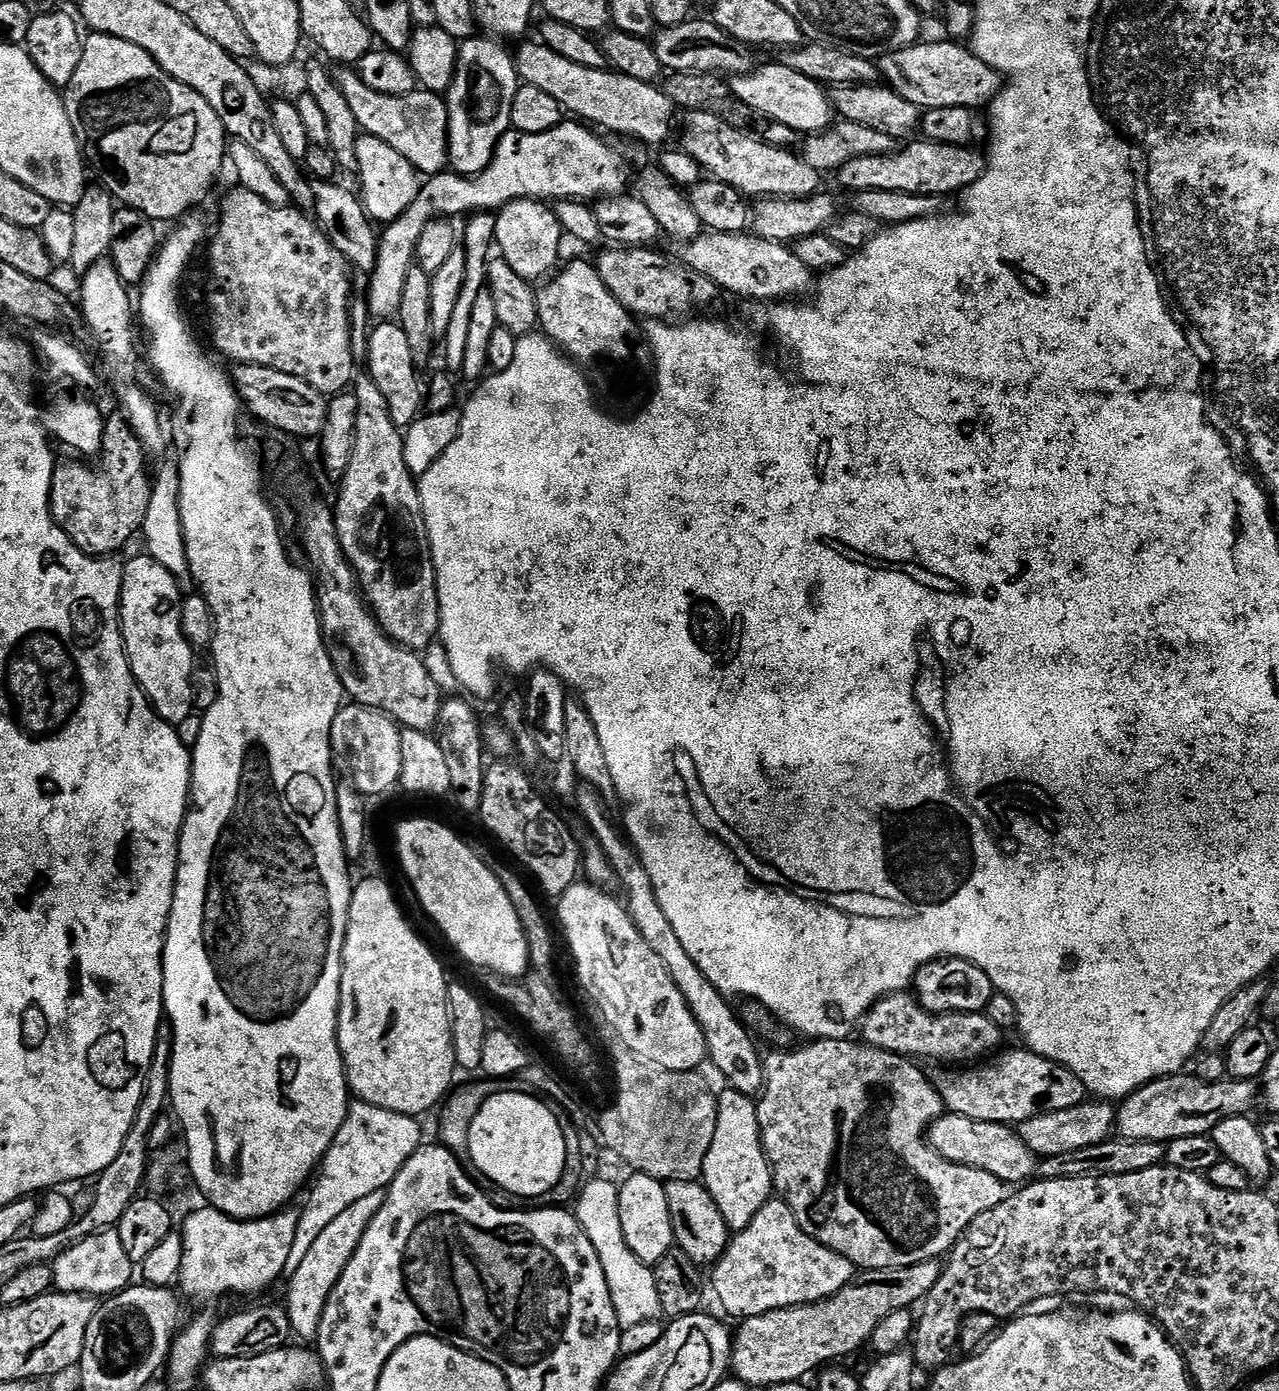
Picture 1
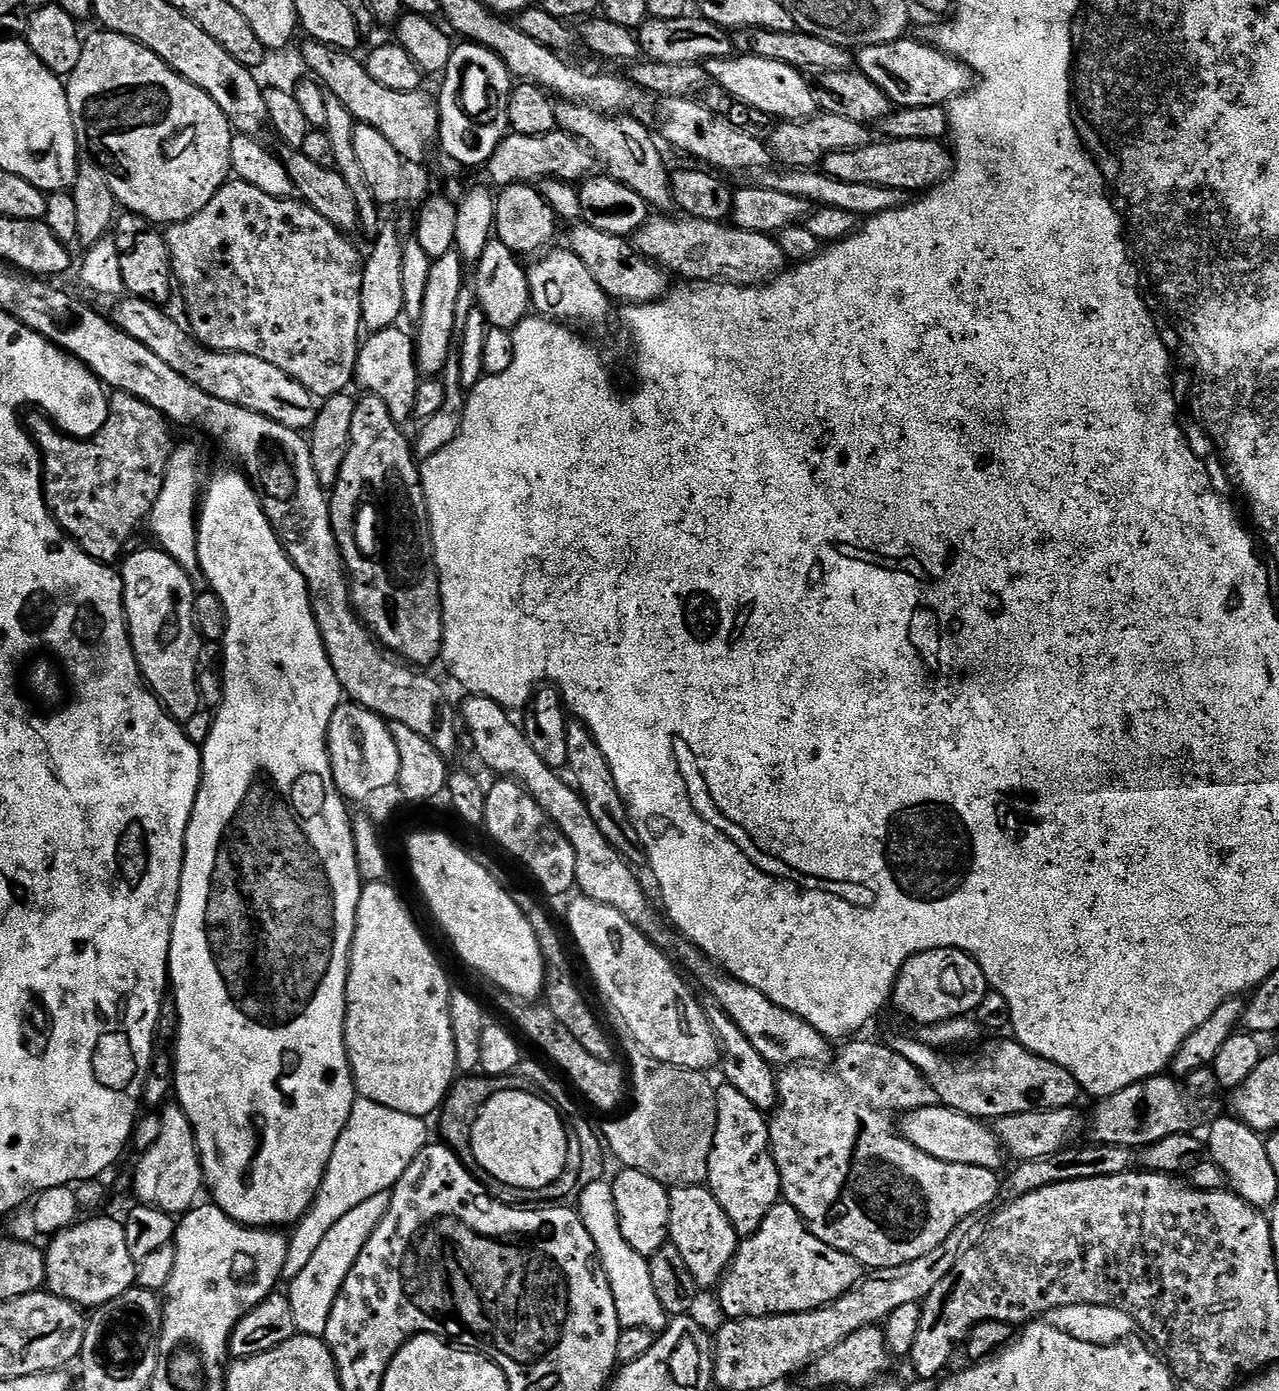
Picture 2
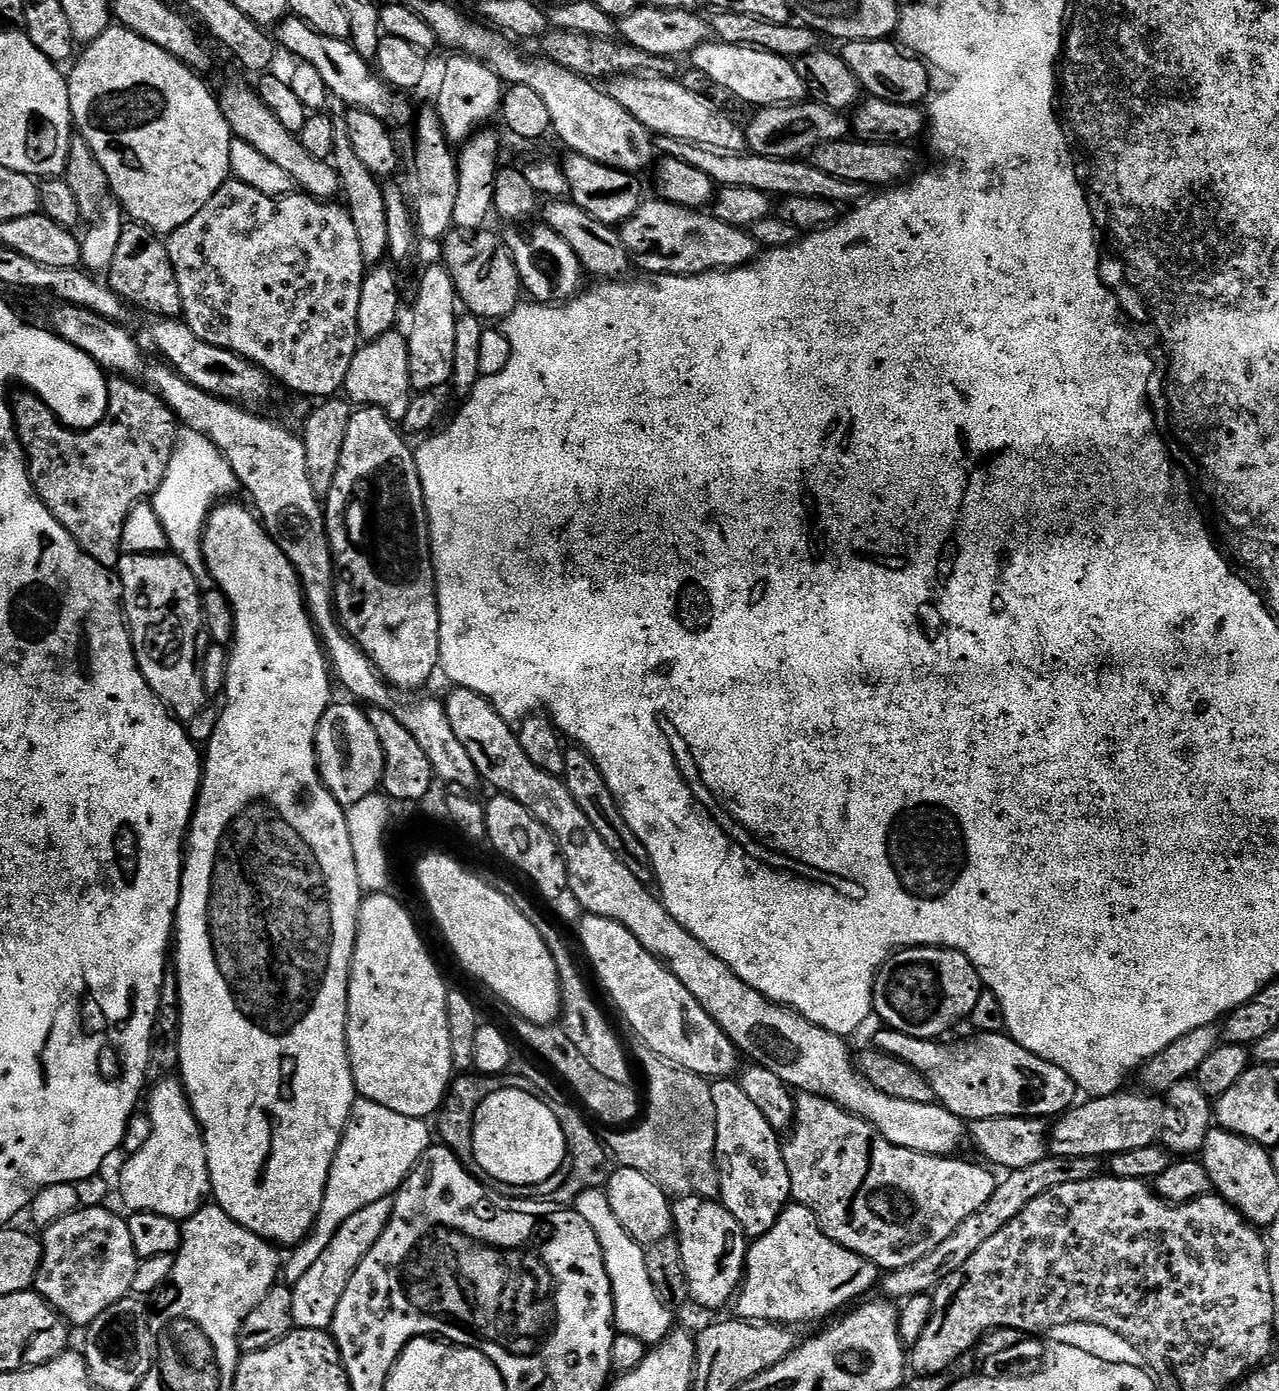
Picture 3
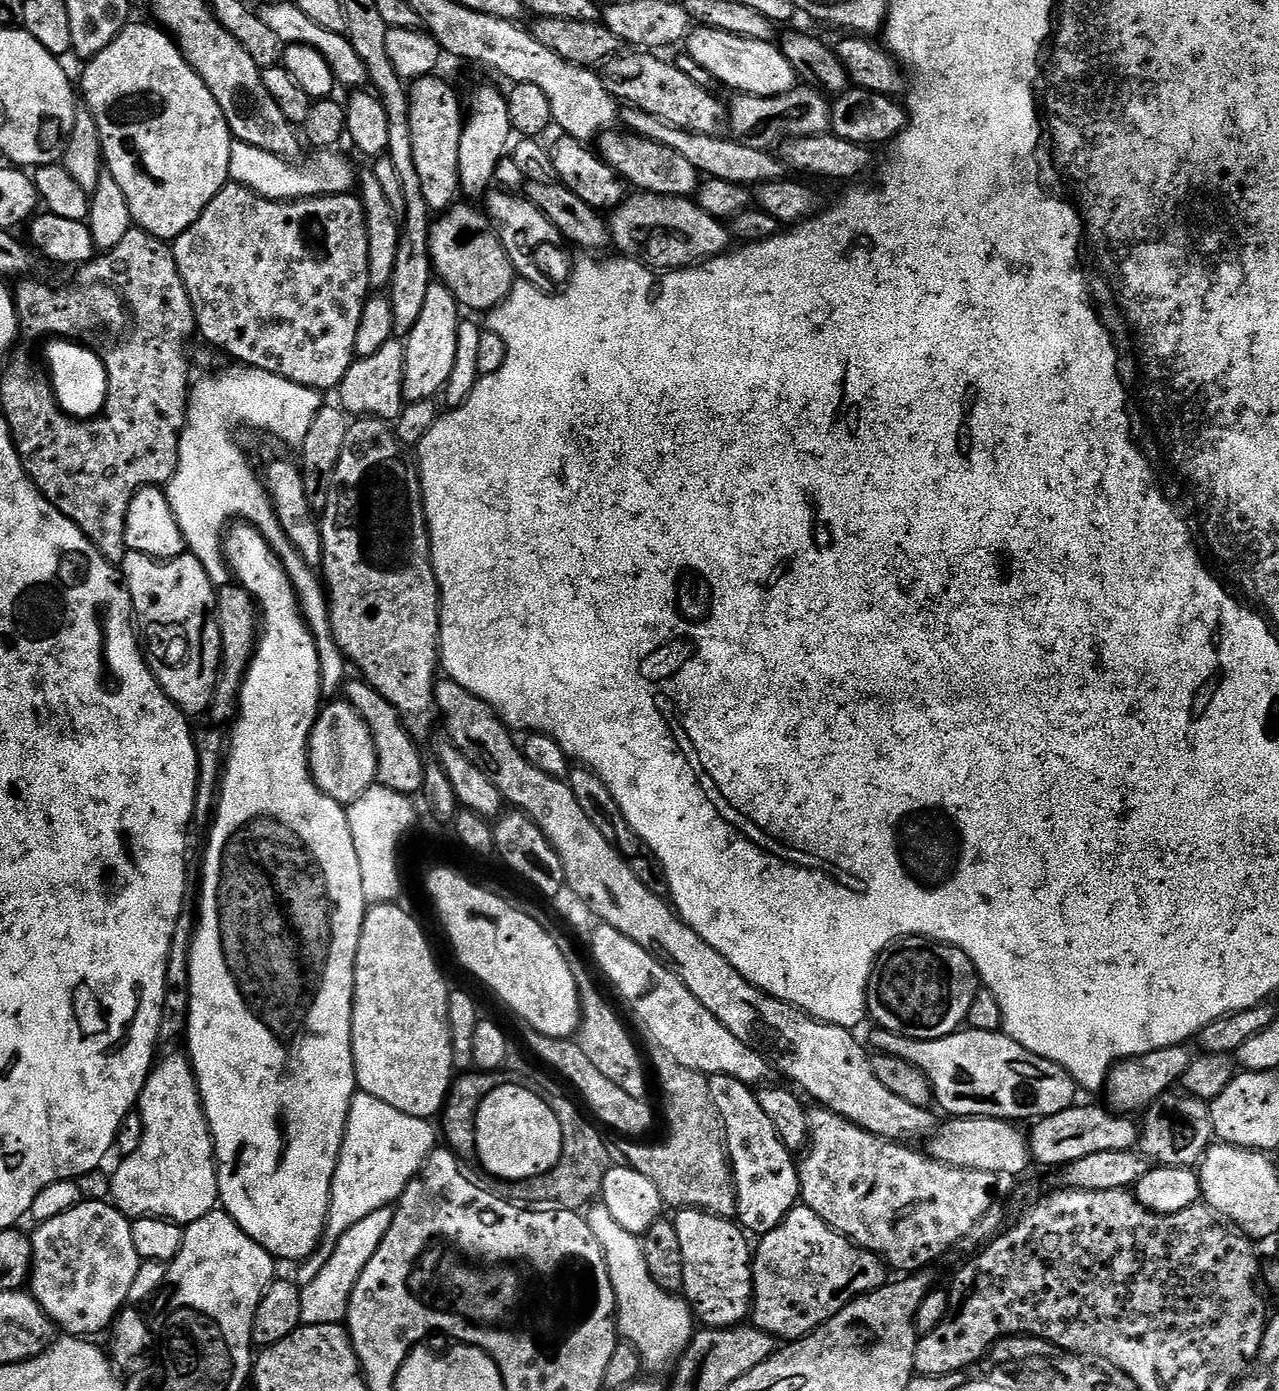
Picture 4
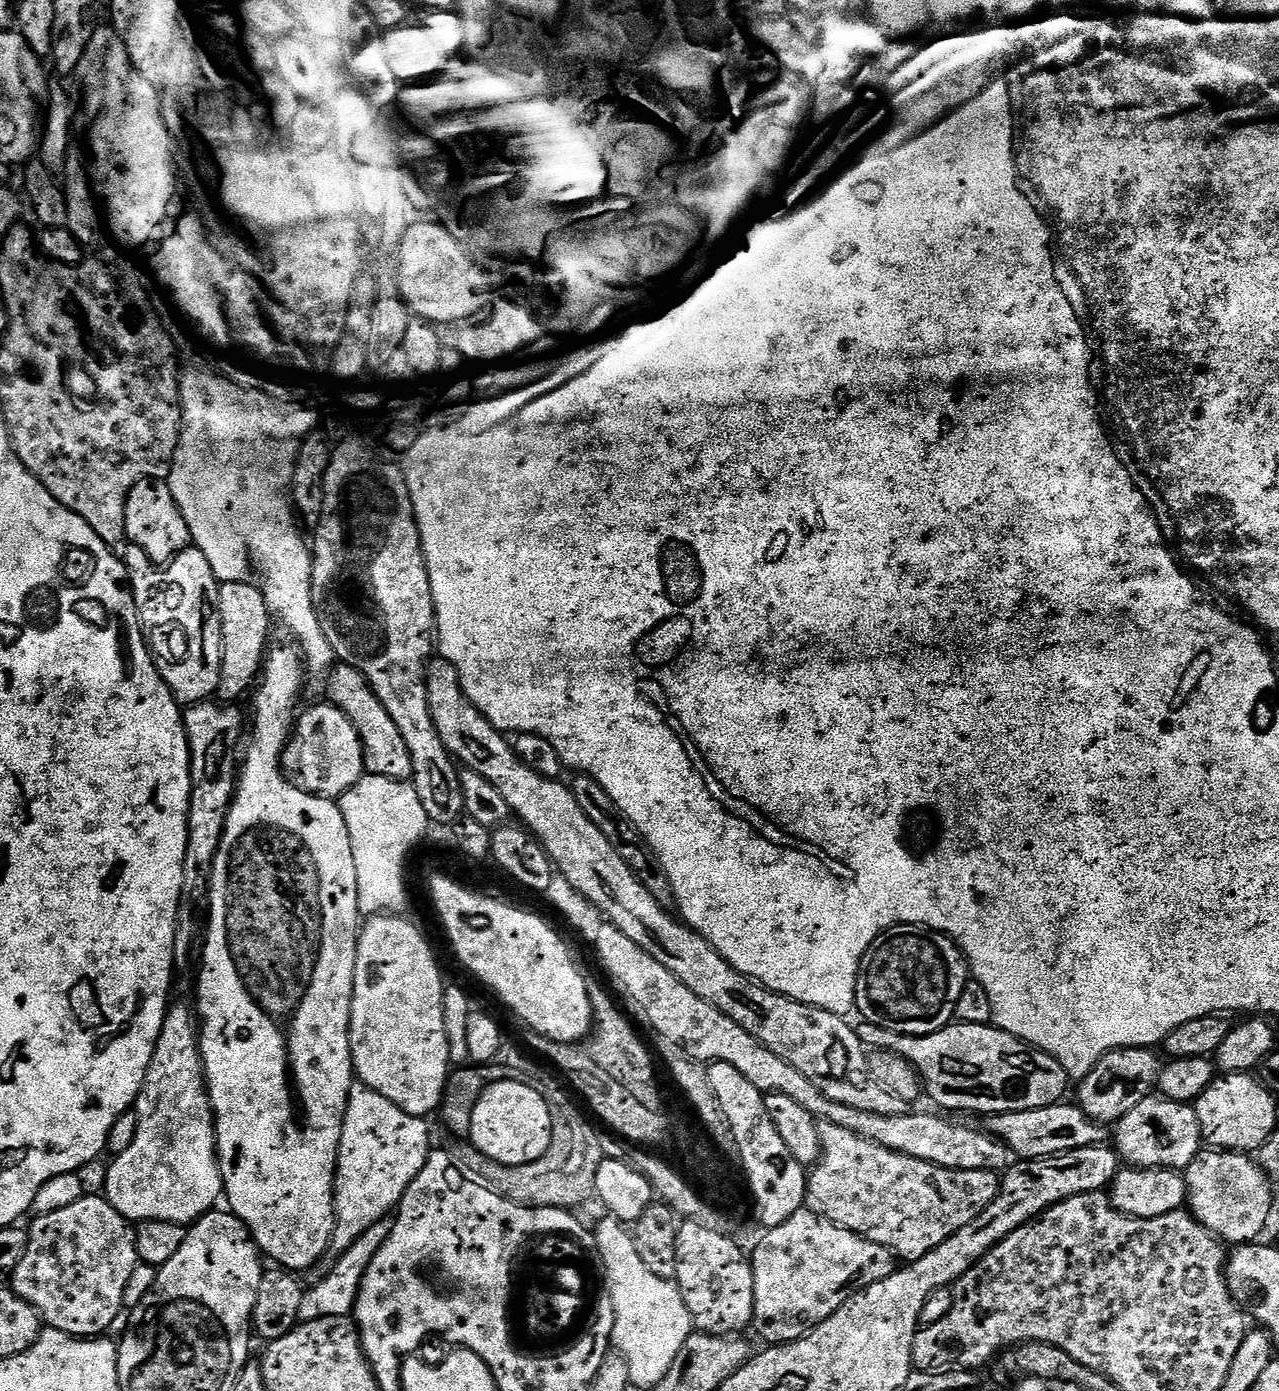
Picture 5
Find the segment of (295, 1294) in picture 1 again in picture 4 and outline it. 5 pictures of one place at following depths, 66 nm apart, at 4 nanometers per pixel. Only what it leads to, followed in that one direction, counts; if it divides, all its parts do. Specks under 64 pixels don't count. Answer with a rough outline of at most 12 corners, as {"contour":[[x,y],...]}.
{"contour":[[393,1207],[339,1239],[301,1287],[301,1323],[347,1319],[350,1294],[393,1225]]}

